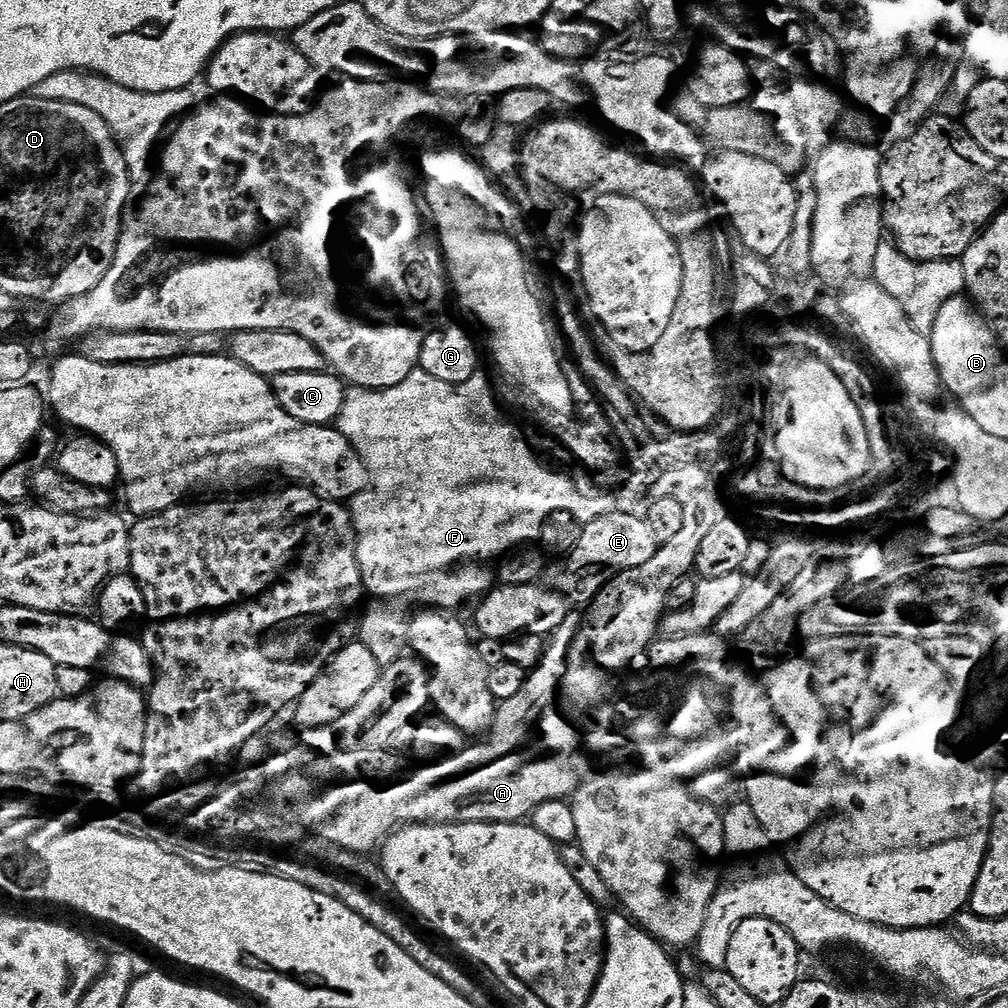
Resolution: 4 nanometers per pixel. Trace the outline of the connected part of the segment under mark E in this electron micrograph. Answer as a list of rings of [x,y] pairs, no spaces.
[[[609,510],[604,516],[587,521],[580,528],[578,546],[574,546],[574,550],[568,552],[564,562],[552,562],[547,565],[546,584],[573,605],[588,606],[611,582],[615,573],[642,566],[655,555],[657,549],[658,544],[650,535],[643,515],[631,516],[628,512]]]

